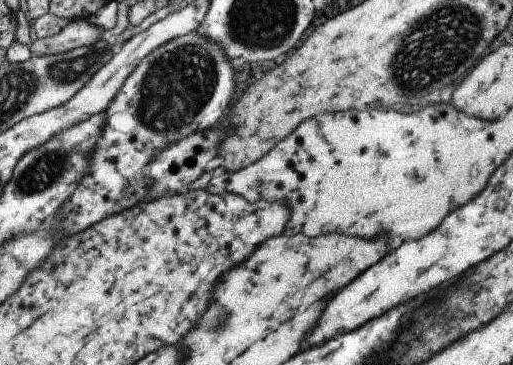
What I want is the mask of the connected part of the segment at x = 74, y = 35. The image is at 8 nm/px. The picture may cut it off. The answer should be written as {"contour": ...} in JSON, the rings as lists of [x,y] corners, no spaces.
{"contour":[[[87,19],[73,20],[59,33],[46,38],[38,38],[31,46],[33,56],[62,54],[72,49],[90,46],[100,39],[101,30],[91,25]]]}

